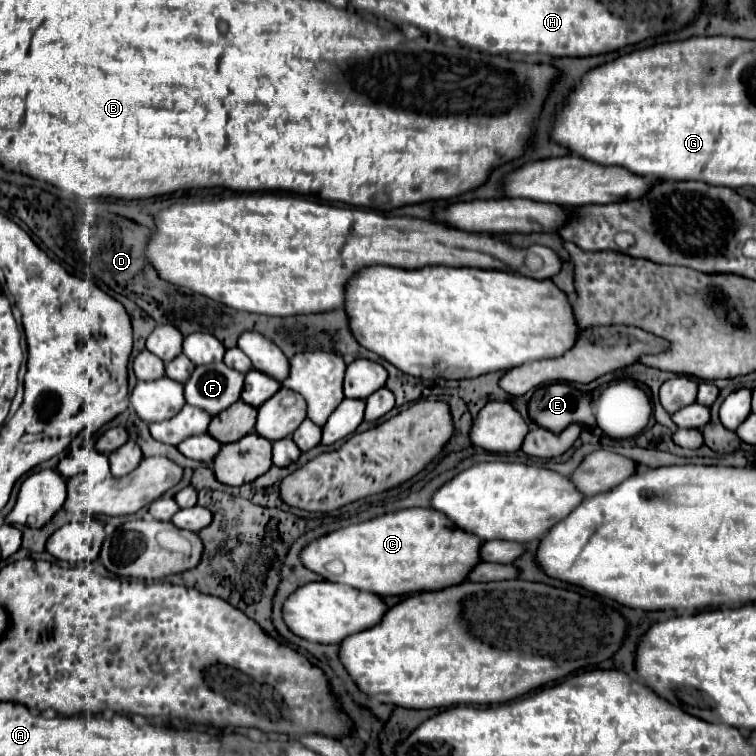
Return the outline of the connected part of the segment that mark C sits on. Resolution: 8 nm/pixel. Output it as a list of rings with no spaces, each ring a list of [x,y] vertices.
[[[407,508],[323,534],[309,542],[301,550],[299,558],[307,570],[321,574],[329,582],[339,582],[377,596],[405,596],[417,590],[441,590],[441,586],[463,582],[465,574],[479,562],[477,546],[481,546],[481,538],[473,538],[471,534],[453,530],[453,526],[449,526],[449,522],[441,518],[441,514],[433,514],[433,510],[429,508]]]

